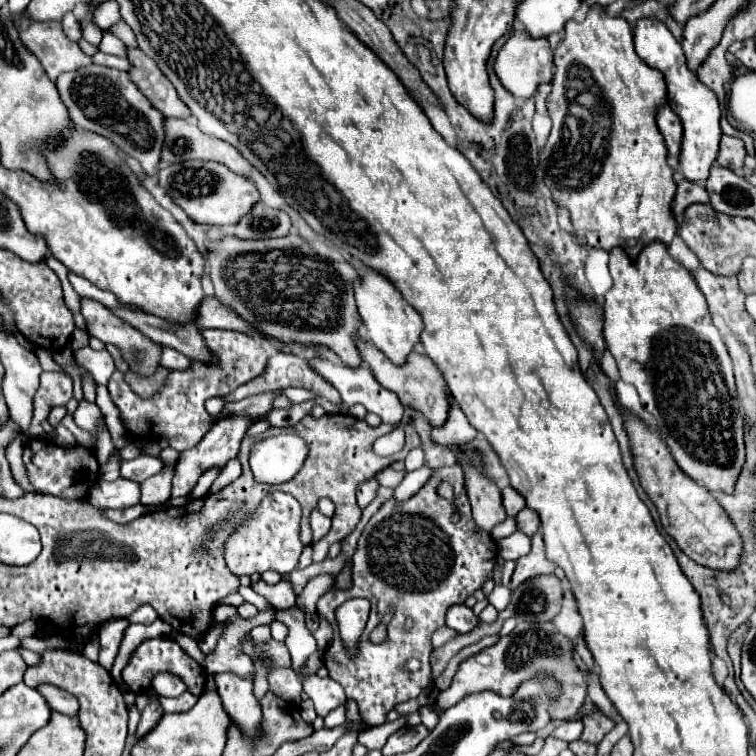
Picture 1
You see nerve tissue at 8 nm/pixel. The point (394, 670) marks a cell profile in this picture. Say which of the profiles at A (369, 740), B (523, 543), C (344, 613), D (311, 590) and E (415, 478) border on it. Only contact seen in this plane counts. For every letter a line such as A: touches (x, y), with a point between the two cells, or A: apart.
A: touches (377, 726)
B: touches (497, 549)
C: touches (363, 630)
D: touches (320, 597)
E: touches (413, 494)

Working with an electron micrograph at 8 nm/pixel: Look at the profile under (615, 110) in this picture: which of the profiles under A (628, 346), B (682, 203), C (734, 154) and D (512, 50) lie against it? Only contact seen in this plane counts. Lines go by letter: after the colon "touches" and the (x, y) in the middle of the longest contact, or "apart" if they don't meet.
A: touches (640, 251)
B: touches (672, 201)
C: apart
D: touches (554, 66)

